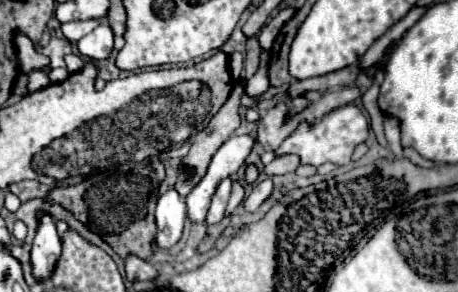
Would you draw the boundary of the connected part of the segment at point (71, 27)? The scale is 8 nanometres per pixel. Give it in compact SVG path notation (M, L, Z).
M97 18L95 22L67 22L67 24L61 24L61 30L69 42L79 42L85 34L89 34L101 22L103 18Z

